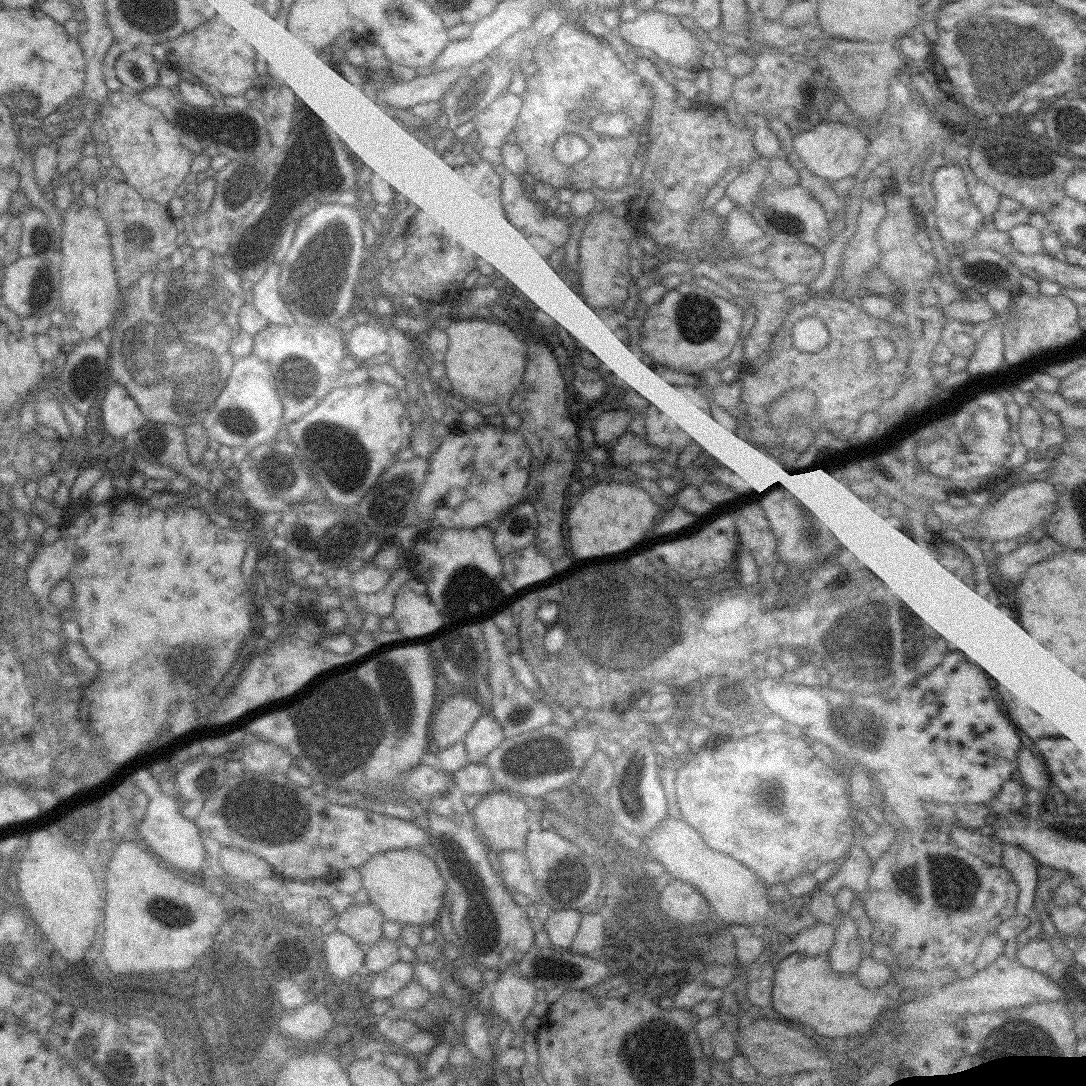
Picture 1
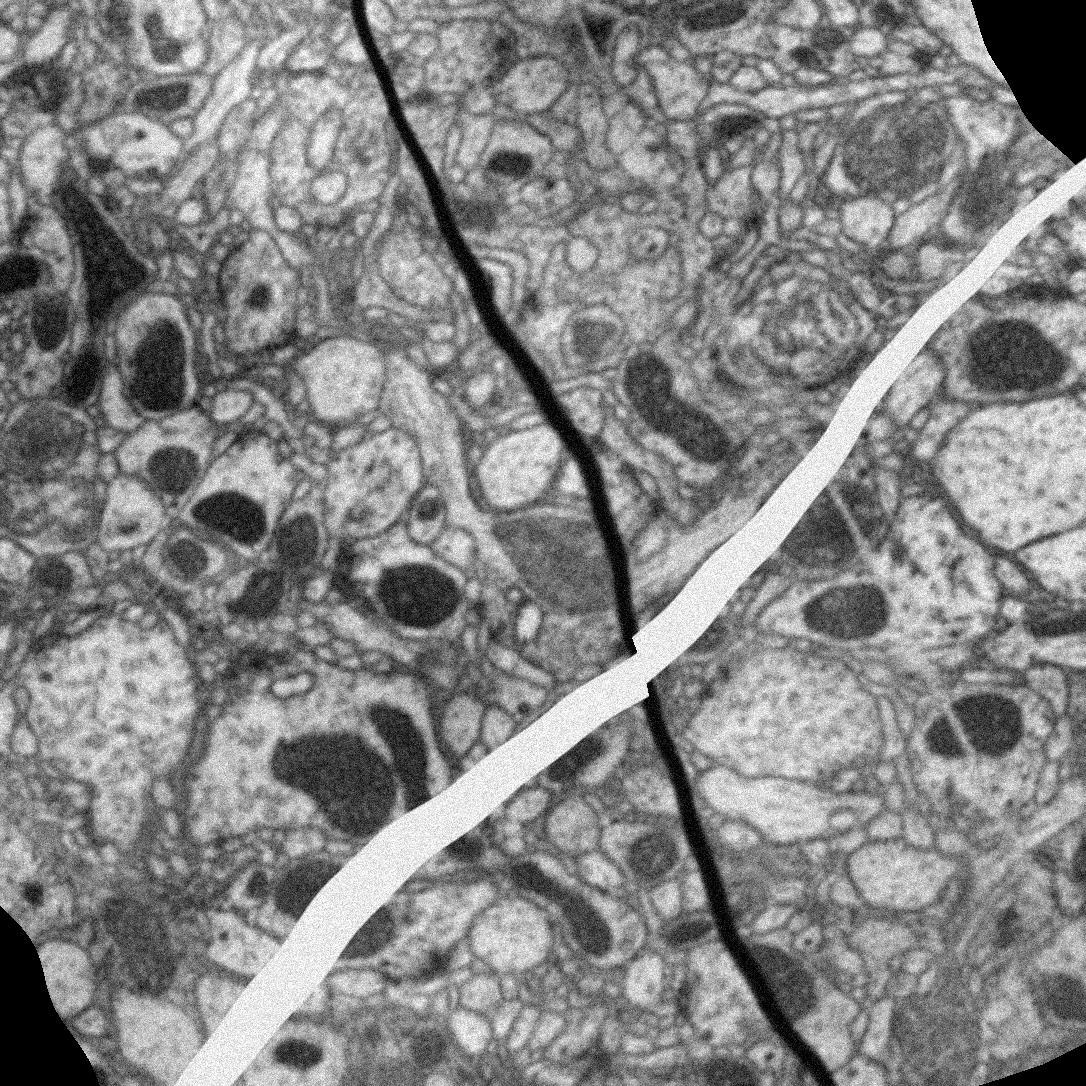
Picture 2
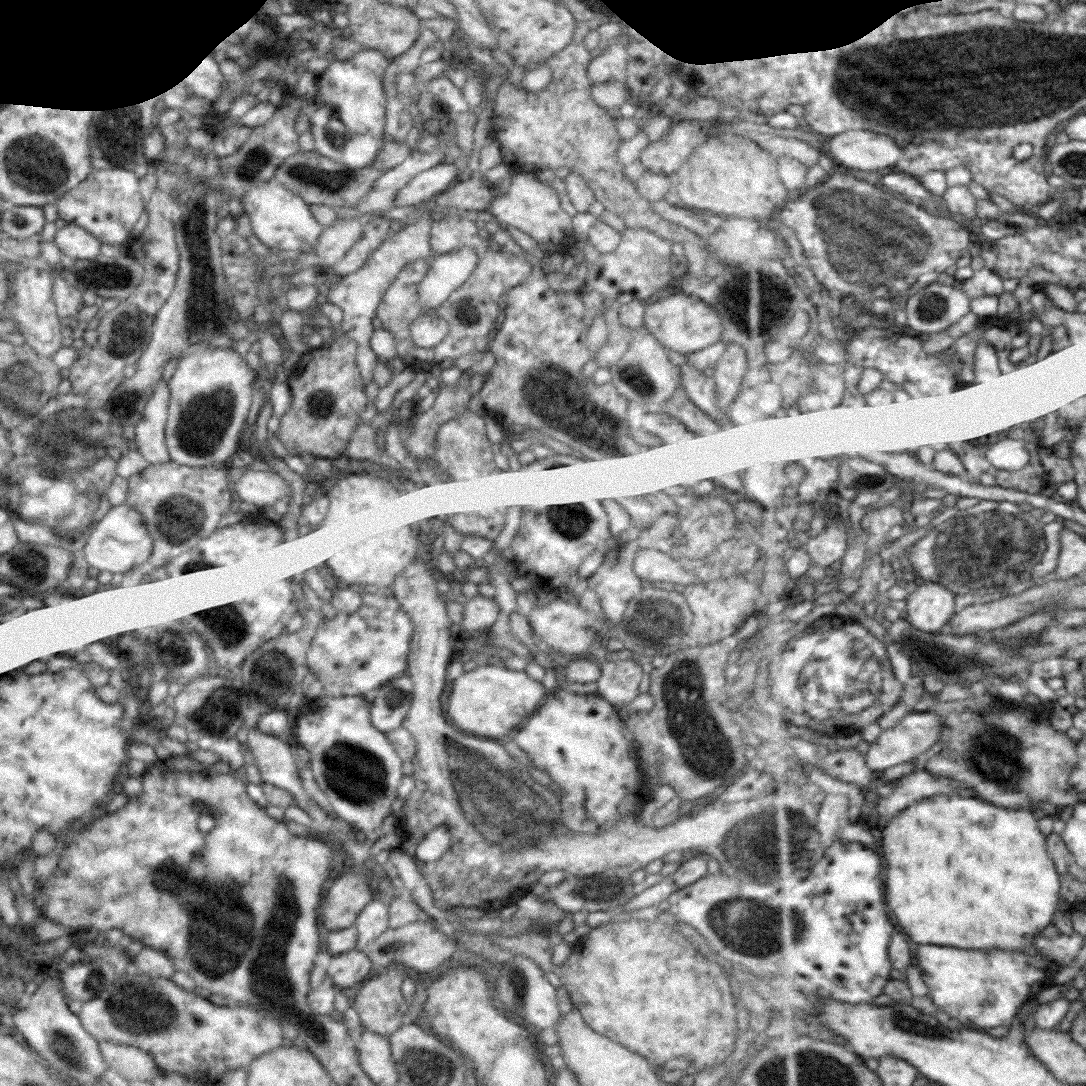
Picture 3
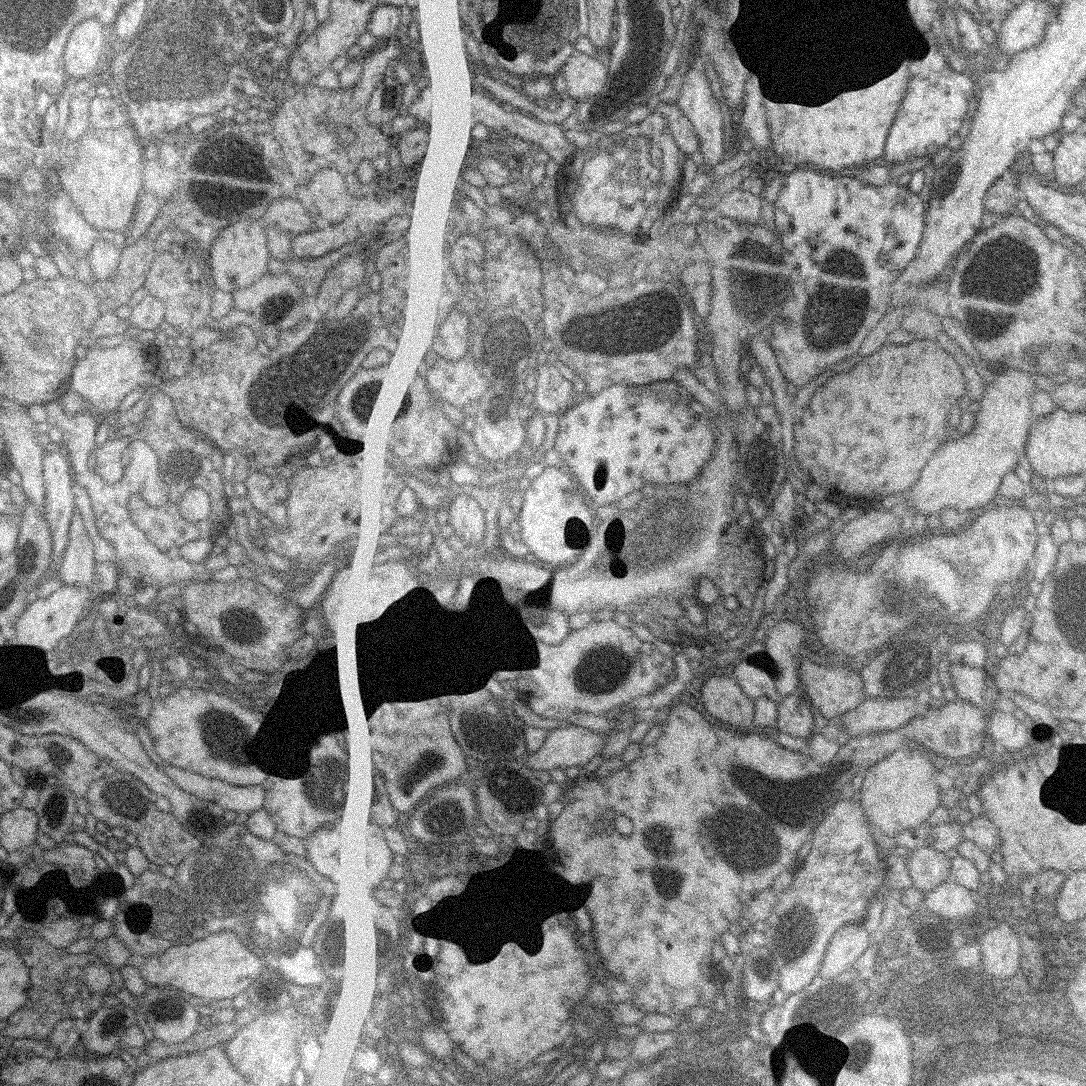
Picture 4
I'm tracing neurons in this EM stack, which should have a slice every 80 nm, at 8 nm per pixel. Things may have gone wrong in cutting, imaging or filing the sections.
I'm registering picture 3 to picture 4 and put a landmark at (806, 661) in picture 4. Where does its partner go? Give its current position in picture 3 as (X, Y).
(406, 967)

